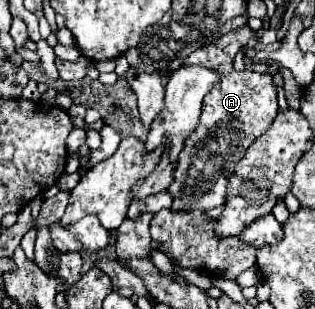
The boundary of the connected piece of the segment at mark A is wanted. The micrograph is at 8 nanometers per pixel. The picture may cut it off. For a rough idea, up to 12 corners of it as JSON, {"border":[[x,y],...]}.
{"border":[[249,26],[187,56],[215,68],[167,192],[171,212],[225,202],[233,166],[277,116],[269,74],[235,70]]}

